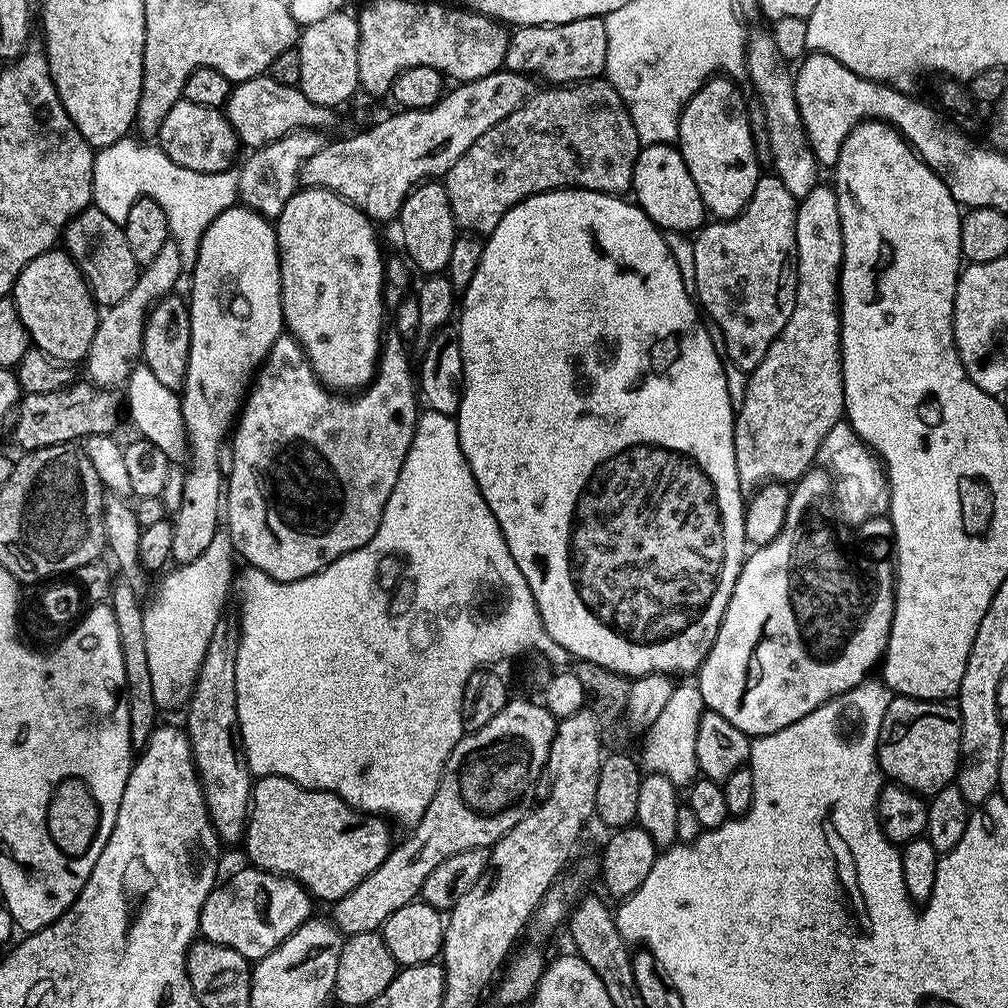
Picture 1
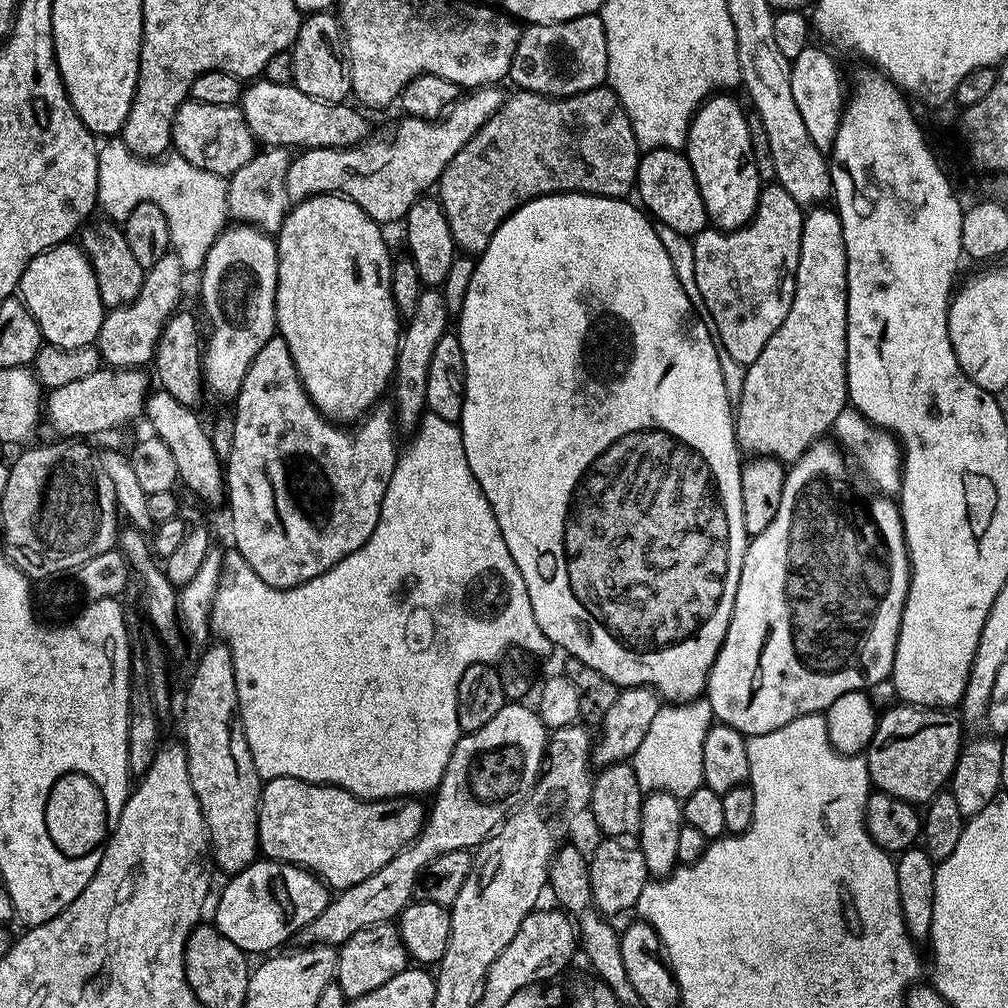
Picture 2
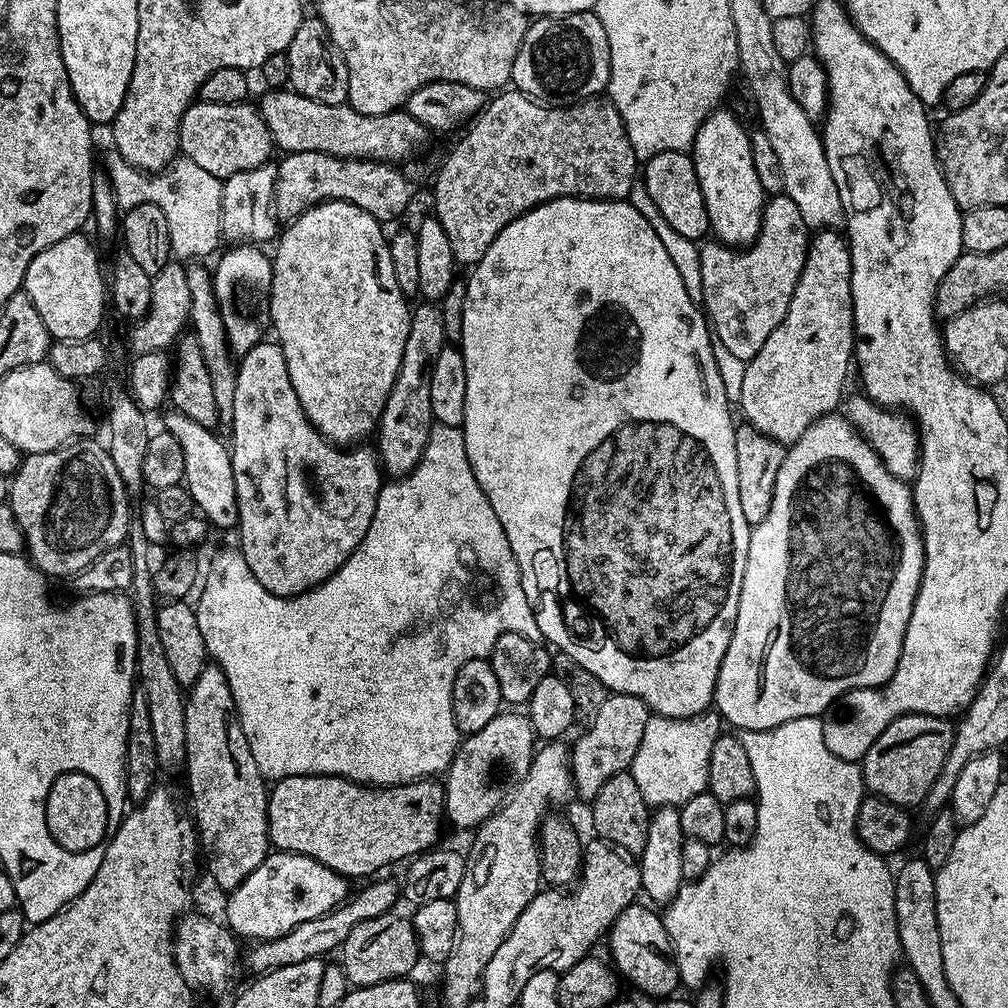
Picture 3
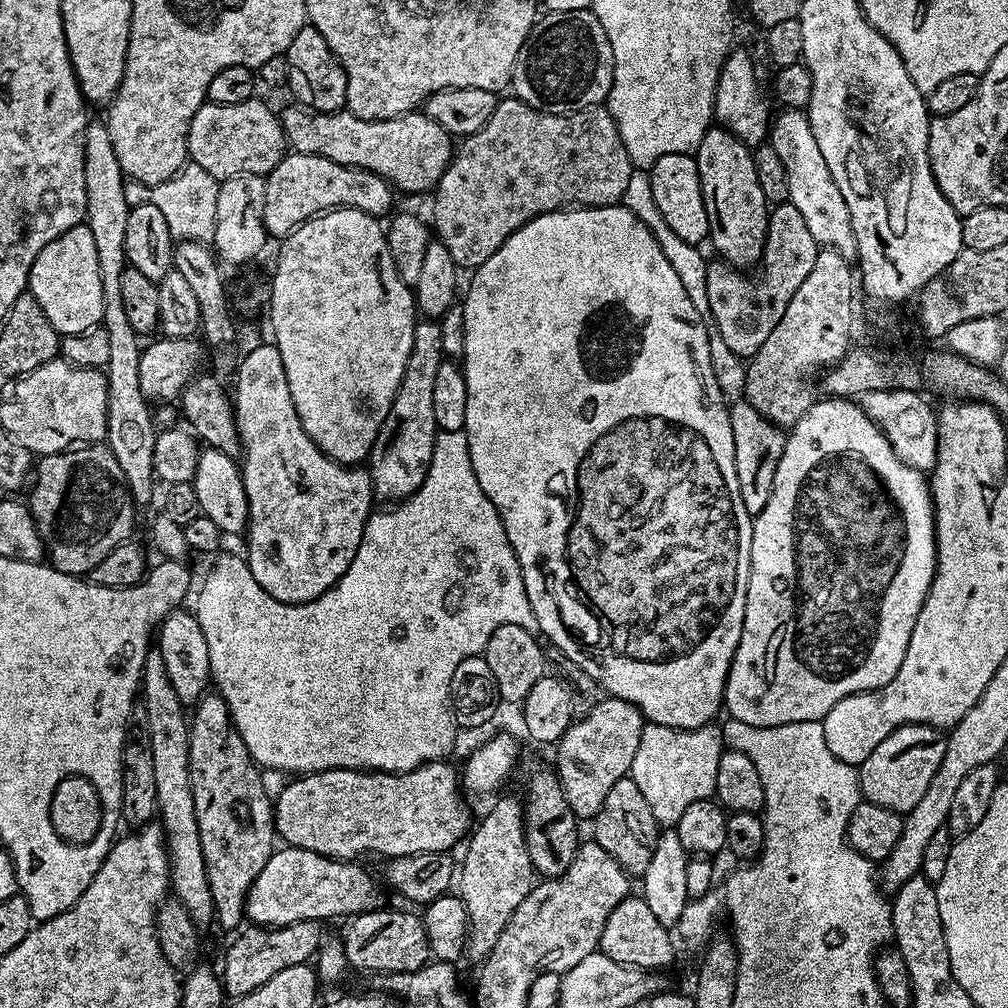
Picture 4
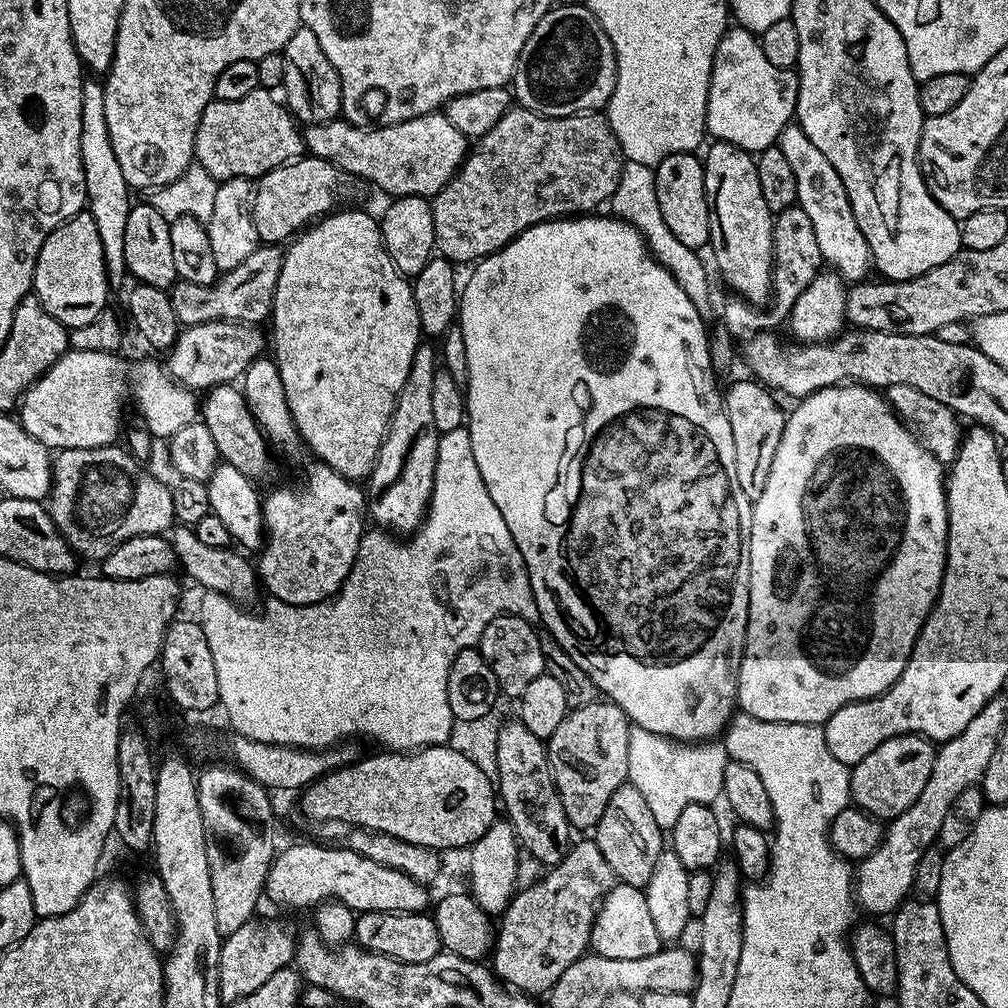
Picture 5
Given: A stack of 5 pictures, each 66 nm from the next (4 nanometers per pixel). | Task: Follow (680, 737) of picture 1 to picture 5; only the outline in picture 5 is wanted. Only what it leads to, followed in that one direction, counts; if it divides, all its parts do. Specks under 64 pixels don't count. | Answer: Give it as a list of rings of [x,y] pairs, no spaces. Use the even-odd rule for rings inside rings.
[[[630,727],[630,745],[627,755],[627,781],[645,798],[658,826],[671,831],[686,806],[713,805],[724,791],[725,770],[729,764],[728,752],[723,743],[672,741],[664,735],[654,734],[645,728]]]

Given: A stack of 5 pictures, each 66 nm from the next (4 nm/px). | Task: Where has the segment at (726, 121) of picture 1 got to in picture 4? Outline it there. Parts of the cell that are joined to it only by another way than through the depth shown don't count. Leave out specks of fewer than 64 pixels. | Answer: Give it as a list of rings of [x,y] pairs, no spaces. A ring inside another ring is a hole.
[[[723,126],[709,128],[694,153],[698,166],[698,178],[706,202],[710,244],[720,251],[719,259],[721,261],[731,264],[737,270],[748,268],[751,264],[759,265],[761,263],[768,233],[770,205],[762,194],[762,186],[758,182],[758,170],[754,170],[752,153],[753,149],[749,145],[742,143],[734,133],[729,132]]]

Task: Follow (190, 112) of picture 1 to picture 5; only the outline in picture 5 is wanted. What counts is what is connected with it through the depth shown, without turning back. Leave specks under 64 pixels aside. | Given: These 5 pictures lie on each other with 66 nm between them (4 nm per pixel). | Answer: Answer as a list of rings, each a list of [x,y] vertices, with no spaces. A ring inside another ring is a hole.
[[[255,88],[246,98],[238,98],[238,102],[212,99],[206,106],[202,118],[196,127],[195,163],[201,164],[215,180],[229,180],[235,176],[259,178],[291,160],[299,160],[305,155],[304,137],[297,121],[283,103],[275,100],[271,91]]]

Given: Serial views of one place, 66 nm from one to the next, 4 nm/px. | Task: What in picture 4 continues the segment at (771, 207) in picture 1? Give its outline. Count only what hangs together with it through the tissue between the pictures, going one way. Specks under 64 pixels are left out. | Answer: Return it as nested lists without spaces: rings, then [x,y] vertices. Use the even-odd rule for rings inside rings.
[[[791,202],[777,204],[768,213],[768,233],[764,243],[764,254],[760,272],[760,285],[751,288],[744,280],[739,280],[737,269],[727,262],[709,263],[706,270],[706,292],[710,298],[710,308],[718,330],[722,333],[722,342],[734,350],[741,358],[755,357],[756,351],[770,338],[774,326],[782,322],[794,290],[806,282],[806,274],[814,270],[820,248],[814,242],[798,206]]]

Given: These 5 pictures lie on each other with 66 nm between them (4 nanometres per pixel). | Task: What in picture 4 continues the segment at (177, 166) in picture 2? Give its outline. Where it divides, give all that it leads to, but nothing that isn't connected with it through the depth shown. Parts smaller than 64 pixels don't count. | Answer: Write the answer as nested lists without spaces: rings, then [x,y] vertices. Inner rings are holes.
[[[187,163],[176,175],[161,184],[125,183],[126,198],[128,203],[153,204],[162,210],[166,222],[170,226],[170,234],[177,240],[199,240],[210,242],[214,238],[214,210],[218,206],[218,190],[220,185],[217,180],[202,166]]]

